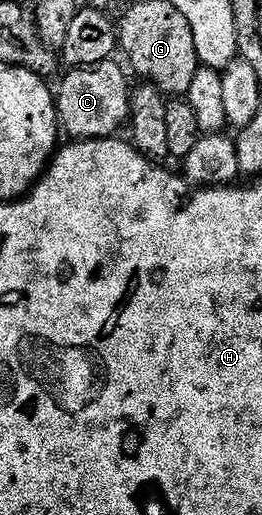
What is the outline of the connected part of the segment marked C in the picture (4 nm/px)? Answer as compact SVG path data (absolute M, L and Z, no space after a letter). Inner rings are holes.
M104 59L99 65L90 67L74 67L68 72L69 76L61 83L61 88L56 88L57 118L62 132L69 134L73 141L83 139L107 139L118 134L120 127L126 126L129 117L129 96L131 94L131 82L125 76L126 68L120 67L113 59Z

